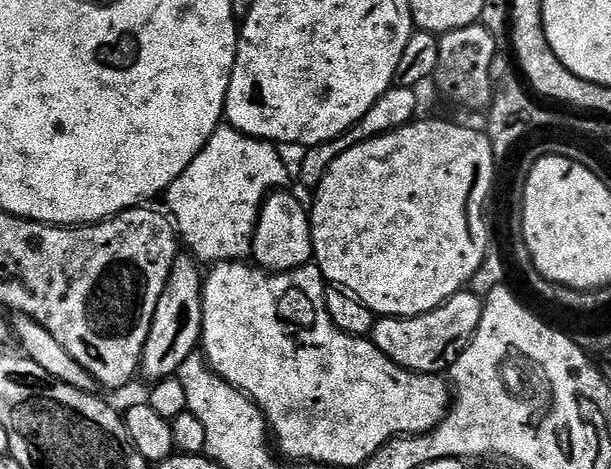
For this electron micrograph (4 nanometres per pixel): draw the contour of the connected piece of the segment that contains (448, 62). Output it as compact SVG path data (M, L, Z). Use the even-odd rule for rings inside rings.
M477 24L470 28L458 28L456 32L439 35L438 68L434 83L444 98L465 106L468 110L487 111L492 105L494 77L492 65L496 62L496 38L484 27Z

